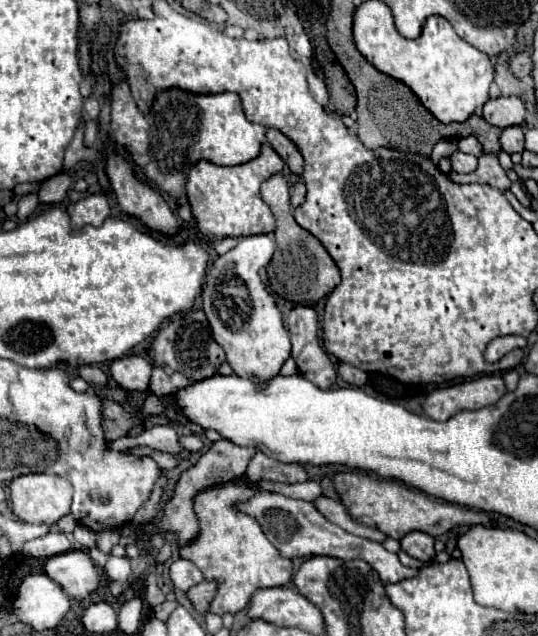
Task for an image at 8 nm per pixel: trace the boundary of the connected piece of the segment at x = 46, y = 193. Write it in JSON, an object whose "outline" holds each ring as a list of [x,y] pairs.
{"outline":[[[59,173],[55,177],[51,177],[47,183],[43,183],[43,187],[39,189],[39,201],[47,203],[47,205],[55,205],[61,203],[67,195],[67,189],[71,187],[71,179],[67,173]]]}

